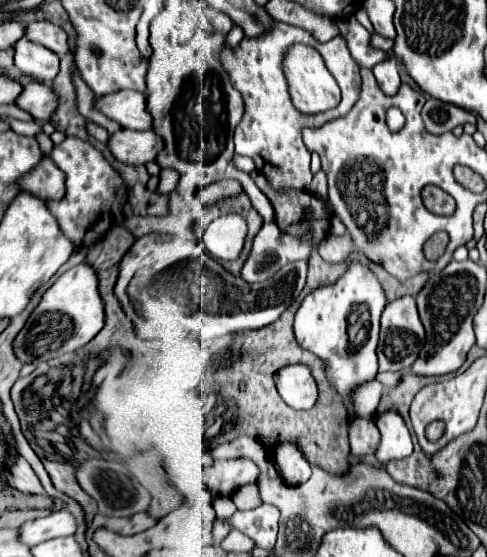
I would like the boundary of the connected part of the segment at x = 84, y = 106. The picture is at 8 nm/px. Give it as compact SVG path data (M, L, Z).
M71 69L71 81L73 81L75 93L77 93L79 113L81 113L85 119L89 119L89 121L93 121L93 123L97 123L97 125L105 127L109 133L113 133L113 131L121 129L121 127L119 127L115 121L107 119L103 113L99 113L99 111L93 107L95 95L93 95L93 91L91 91L91 89L85 85L85 81L81 79L81 75L79 75L79 71L77 71L77 69Z

